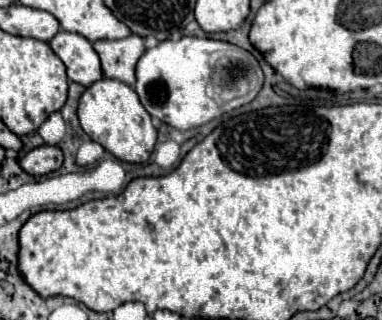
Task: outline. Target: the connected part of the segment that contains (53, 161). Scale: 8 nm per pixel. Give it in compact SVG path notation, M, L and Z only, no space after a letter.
M41 145L31 149L25 157L19 159L19 165L29 175L47 175L51 171L57 171L63 163L63 153L57 145Z

